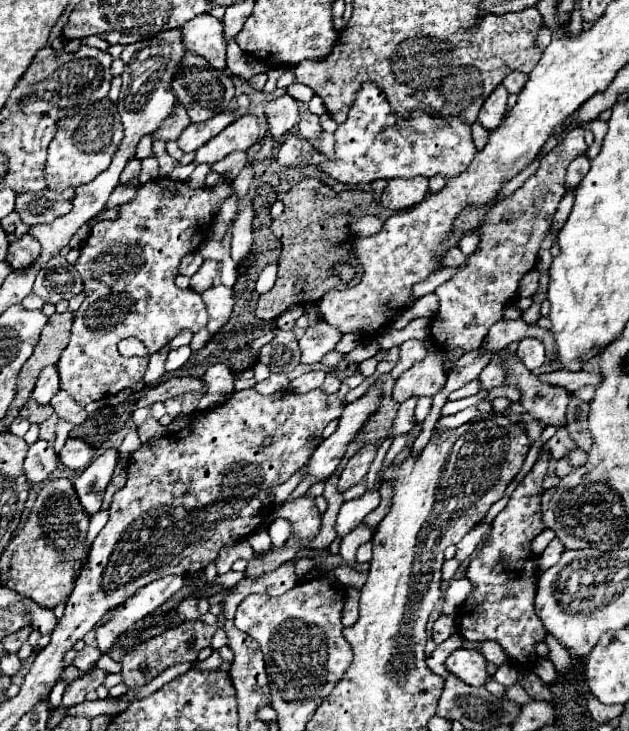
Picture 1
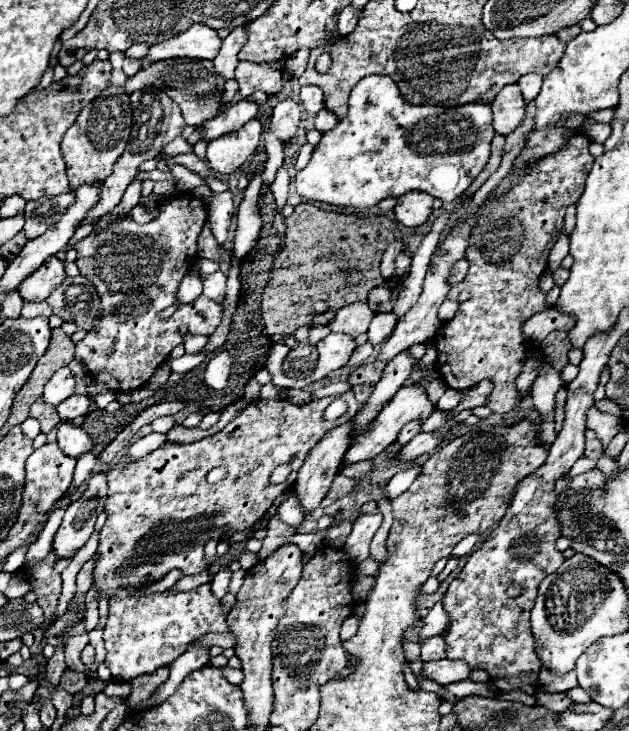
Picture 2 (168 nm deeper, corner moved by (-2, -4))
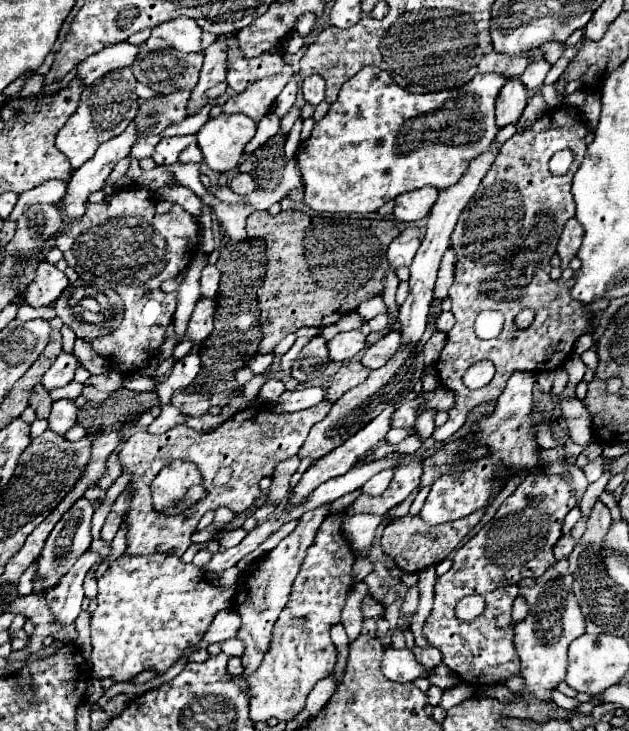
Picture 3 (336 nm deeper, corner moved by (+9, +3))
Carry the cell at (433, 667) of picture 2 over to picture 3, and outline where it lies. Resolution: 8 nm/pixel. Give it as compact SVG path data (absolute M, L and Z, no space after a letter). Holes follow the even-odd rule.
M395 648L385 650L381 670L393 682L413 682L419 676L429 676L435 672L435 668L421 666L411 650L395 650Z

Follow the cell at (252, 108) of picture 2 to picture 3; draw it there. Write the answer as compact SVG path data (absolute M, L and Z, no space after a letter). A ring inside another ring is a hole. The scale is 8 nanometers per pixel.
M287 66L285 72L267 76L265 80L257 80L245 92L231 96L223 104L223 114L247 114L257 122L259 118L271 112L273 100L279 96L281 88L291 80L291 76L293 76L293 68Z

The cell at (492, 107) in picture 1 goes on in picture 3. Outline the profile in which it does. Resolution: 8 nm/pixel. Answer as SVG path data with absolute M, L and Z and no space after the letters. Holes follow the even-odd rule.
M507 80L497 94L495 122L497 126L515 124L527 104L527 90L519 80Z

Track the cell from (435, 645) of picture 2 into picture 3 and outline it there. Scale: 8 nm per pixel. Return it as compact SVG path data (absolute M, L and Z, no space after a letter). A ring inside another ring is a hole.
M413 646L411 652L415 654L415 658L417 658L421 664L425 664L425 666L429 666L429 668L441 664L441 652L437 652L437 648L433 648L433 646L425 646L425 648Z

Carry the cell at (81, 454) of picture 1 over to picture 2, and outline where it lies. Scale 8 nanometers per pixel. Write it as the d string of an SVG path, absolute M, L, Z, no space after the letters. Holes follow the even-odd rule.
M60 421L58 425L58 445L70 457L80 457L92 449L92 441L82 427L76 427L70 421Z

